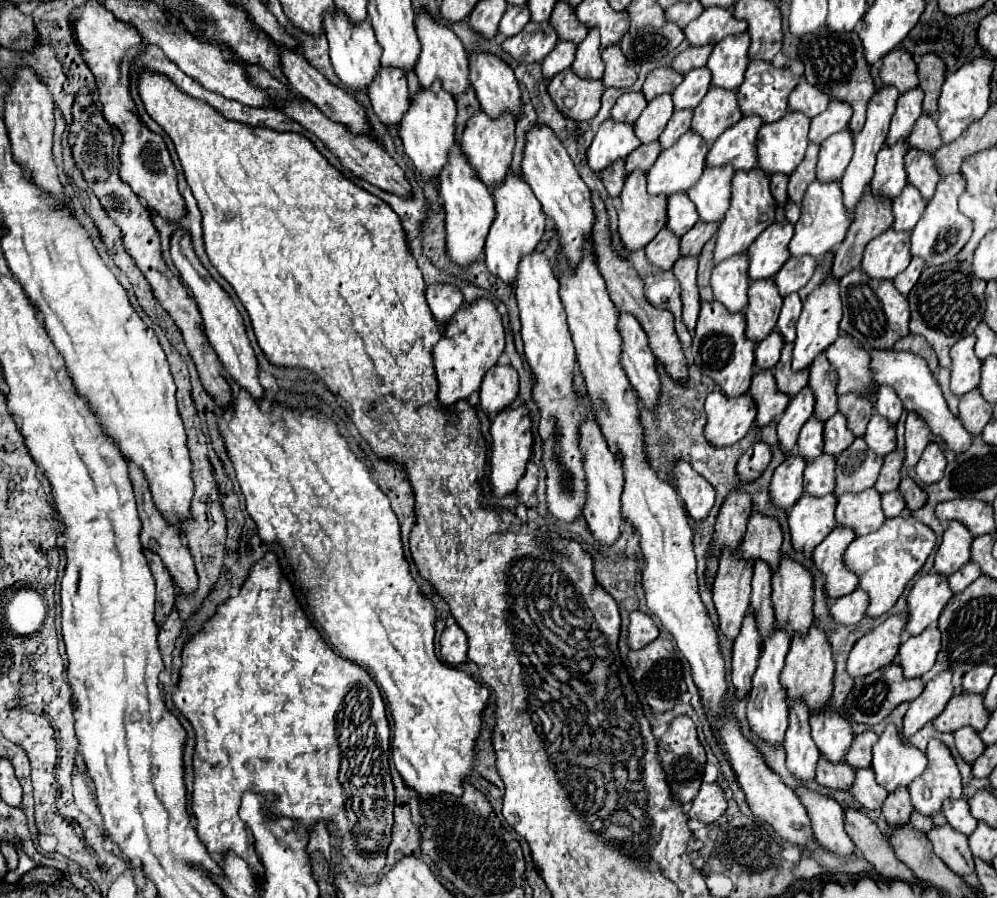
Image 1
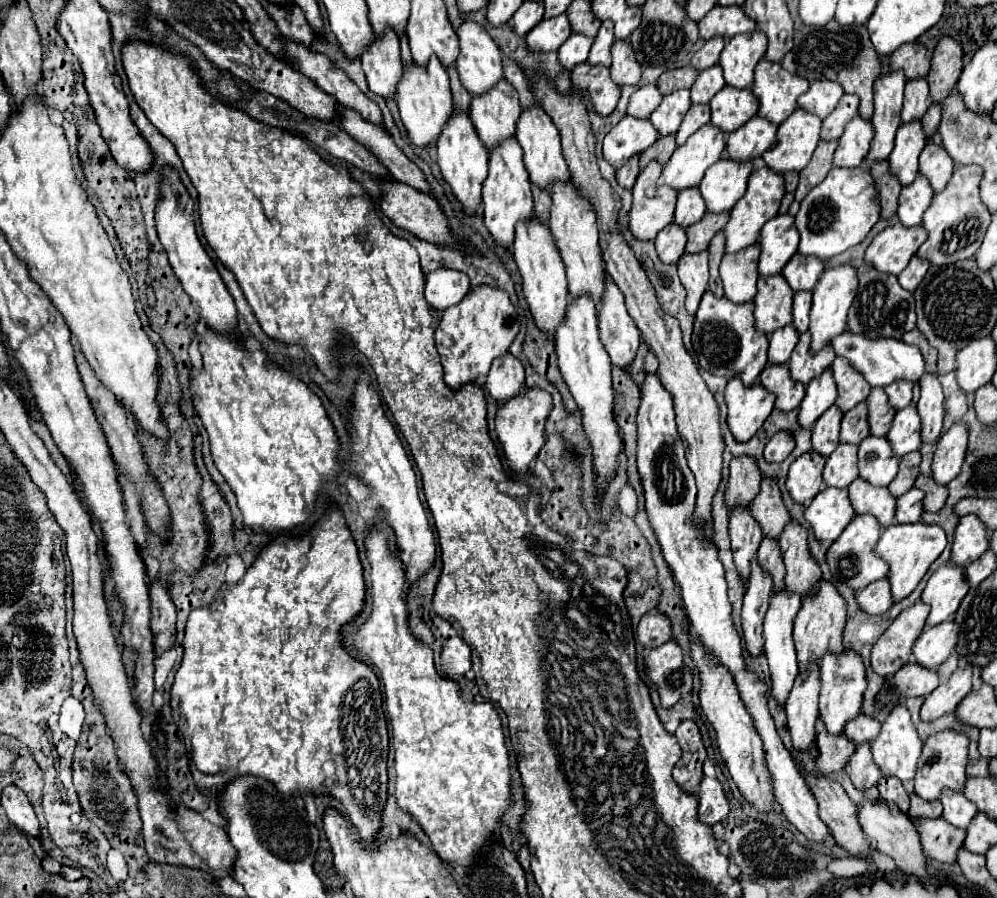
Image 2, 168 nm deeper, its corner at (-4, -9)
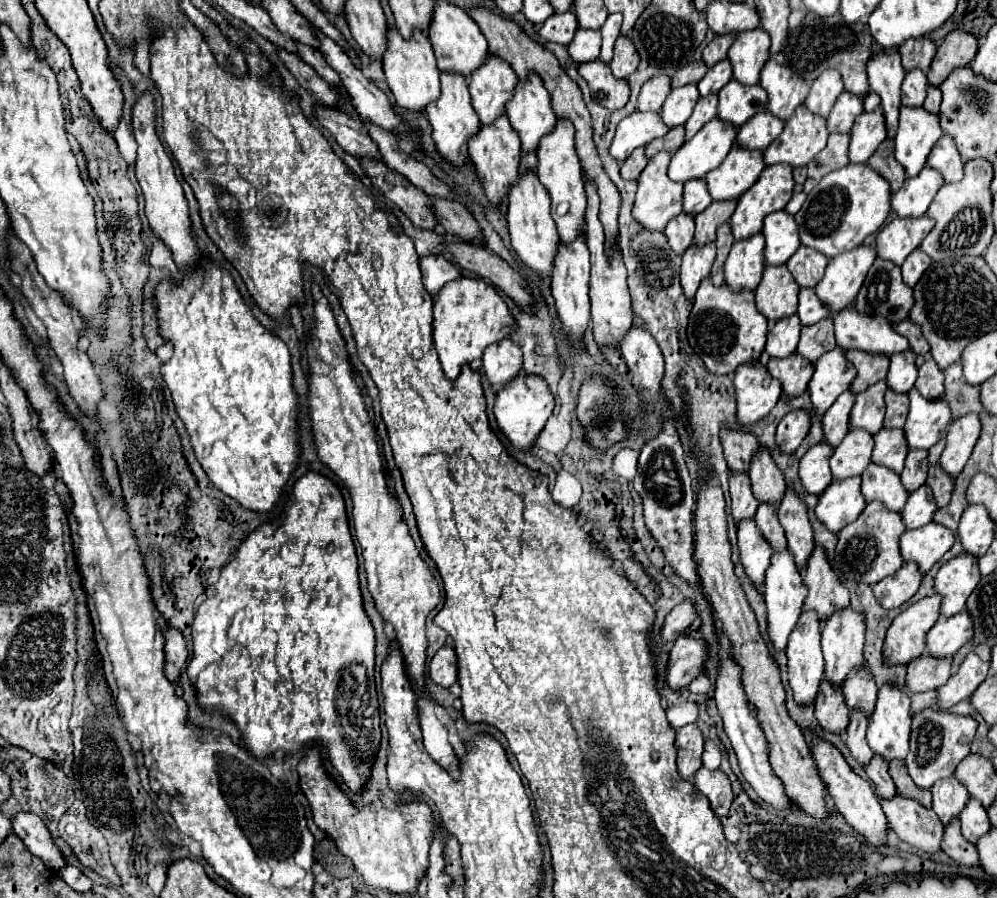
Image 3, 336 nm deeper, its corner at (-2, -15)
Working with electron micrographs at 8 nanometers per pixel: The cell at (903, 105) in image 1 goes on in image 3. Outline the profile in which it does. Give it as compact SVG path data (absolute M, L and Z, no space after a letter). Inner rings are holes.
M920 69L908 71L902 83L902 105L920 107L926 99L926 87L928 87L928 79L924 71Z

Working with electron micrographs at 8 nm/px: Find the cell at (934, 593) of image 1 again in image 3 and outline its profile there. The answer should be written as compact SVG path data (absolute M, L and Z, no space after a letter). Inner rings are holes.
M962 553L950 561L946 561L938 575L934 589L936 593L942 595L942 609L940 613L944 617L952 617L960 613L966 605L966 599L974 591L974 587L980 581L980 571L978 571L978 559L970 553Z

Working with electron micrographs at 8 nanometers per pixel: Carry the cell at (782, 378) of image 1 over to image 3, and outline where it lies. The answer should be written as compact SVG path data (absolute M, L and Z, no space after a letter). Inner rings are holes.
M830 317L822 319L820 323L802 327L798 353L808 361L816 363L818 357L826 351L832 351L832 347L836 347L836 341L834 341L834 323Z

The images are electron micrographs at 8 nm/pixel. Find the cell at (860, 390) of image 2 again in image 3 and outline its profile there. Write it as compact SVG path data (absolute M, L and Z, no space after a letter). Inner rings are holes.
M850 349L846 351L846 357L850 363L854 363L858 375L850 387L852 393L860 393L866 387L870 387L872 383L880 381L886 377L888 373L888 363L890 359L886 355L878 355L878 353L868 353L868 351L856 351Z

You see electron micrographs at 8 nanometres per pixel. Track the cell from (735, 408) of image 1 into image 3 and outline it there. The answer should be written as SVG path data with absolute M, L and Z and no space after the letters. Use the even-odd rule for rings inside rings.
M760 361L742 363L736 369L734 387L738 399L738 421L744 425L764 419L782 395L782 383L774 379Z

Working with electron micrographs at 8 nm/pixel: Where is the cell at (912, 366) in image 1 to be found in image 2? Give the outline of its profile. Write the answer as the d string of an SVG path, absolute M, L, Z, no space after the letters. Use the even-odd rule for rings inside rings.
M844 331L834 339L834 351L838 357L848 359L850 365L854 365L854 369L864 375L870 387L888 387L898 379L920 383L920 377L926 373L926 365L920 351L914 345L906 345L904 341L866 341L866 337L858 337L850 331Z

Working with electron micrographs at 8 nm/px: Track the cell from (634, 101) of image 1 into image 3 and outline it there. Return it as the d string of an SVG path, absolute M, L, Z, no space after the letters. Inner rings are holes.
M656 75L650 77L640 91L638 97L638 109L640 111L660 111L664 105L664 99L670 93L670 77L668 75Z

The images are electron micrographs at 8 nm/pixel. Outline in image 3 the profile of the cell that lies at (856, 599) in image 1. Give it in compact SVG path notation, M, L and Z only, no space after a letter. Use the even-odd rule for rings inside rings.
M904 563L896 575L890 575L874 585L874 595L880 599L882 607L896 609L918 591L922 577L924 575L920 575L916 563Z

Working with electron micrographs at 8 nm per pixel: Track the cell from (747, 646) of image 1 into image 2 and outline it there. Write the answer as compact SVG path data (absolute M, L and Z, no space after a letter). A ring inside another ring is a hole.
M754 561L752 579L748 585L748 591L744 595L744 607L742 607L742 635L746 643L746 651L752 657L762 655L764 651L764 639L762 639L762 623L770 605L770 577L758 569L758 563Z

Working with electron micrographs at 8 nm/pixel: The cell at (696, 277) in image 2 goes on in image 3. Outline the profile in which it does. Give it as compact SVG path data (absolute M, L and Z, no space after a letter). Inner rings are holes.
M708 243L704 247L690 245L682 255L682 271L680 271L680 283L684 289L684 295L688 299L694 299L694 293L704 277L710 275L710 267L716 257L716 243Z

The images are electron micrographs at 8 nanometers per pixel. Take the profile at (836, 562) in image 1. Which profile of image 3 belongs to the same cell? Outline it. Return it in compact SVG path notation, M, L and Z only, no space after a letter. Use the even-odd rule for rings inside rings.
M870 501L866 509L862 511L862 515L838 533L838 547L836 547L834 563L842 569L844 579L874 585L902 567L904 559L900 555L898 543L904 531L906 527L900 513L886 509L886 505L880 501Z

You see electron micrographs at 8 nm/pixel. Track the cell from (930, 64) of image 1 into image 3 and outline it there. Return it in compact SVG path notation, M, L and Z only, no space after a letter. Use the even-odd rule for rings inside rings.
M962 29L948 33L932 61L928 83L940 85L946 79L946 75L950 75L952 69L970 65L972 59L976 57L976 51L978 51L978 39L972 33L962 31Z

